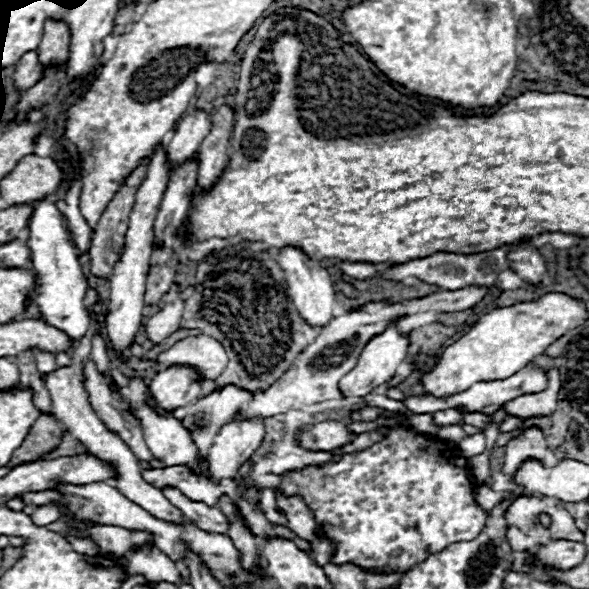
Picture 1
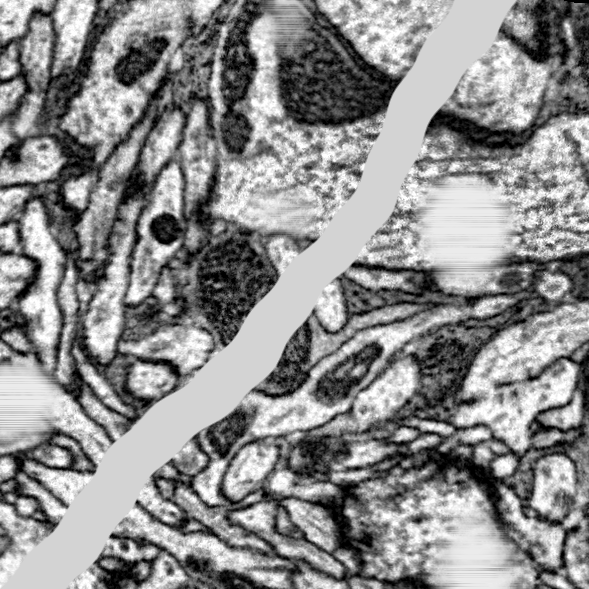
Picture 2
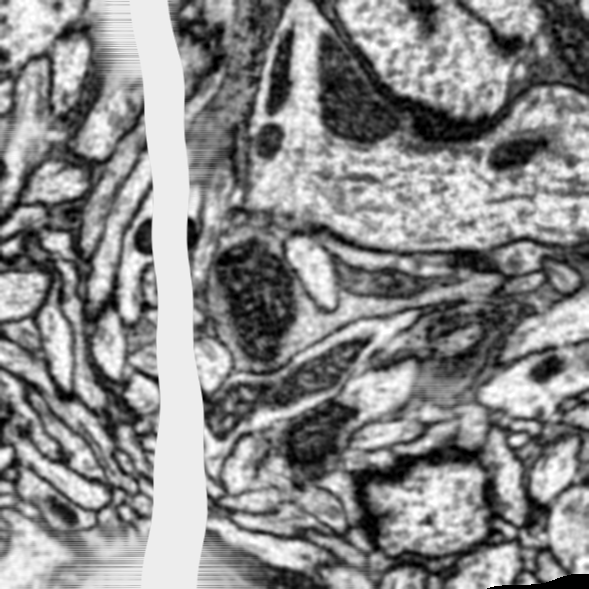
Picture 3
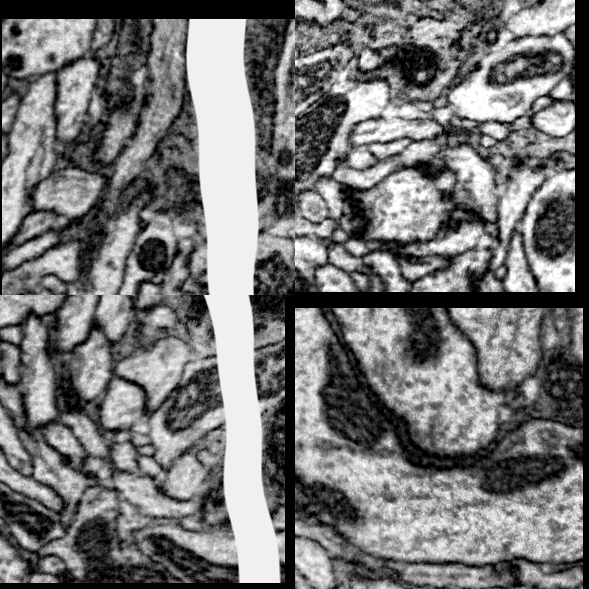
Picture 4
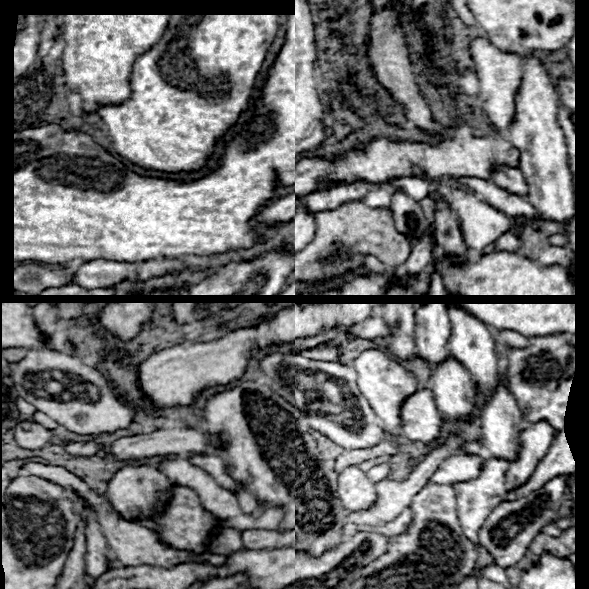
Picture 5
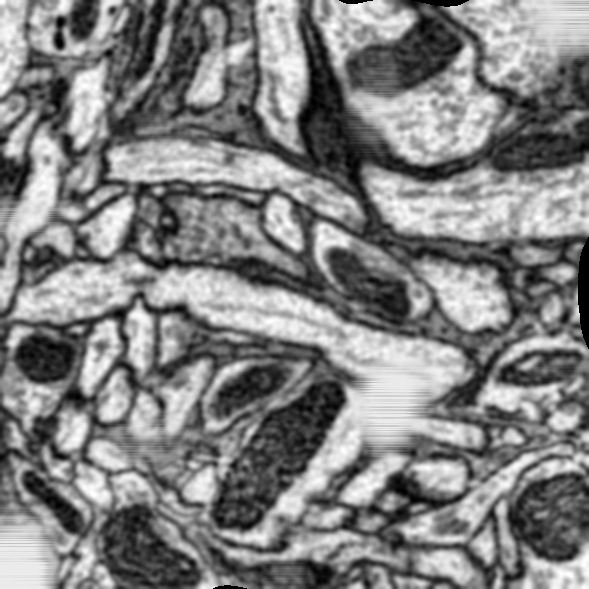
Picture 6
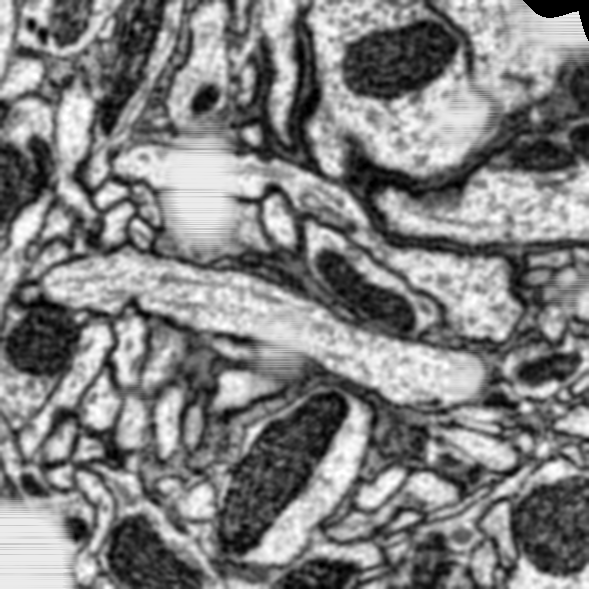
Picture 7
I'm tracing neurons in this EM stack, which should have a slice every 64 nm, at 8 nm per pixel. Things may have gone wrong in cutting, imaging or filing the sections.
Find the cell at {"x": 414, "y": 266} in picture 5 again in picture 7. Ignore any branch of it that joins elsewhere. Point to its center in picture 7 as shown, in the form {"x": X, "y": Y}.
{"x": 142, "y": 235}

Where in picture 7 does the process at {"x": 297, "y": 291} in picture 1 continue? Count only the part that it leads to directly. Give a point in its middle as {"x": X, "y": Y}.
{"x": 279, "y": 220}

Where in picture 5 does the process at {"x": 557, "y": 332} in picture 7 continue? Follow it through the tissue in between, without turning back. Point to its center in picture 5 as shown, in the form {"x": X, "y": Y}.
{"x": 45, "y": 314}

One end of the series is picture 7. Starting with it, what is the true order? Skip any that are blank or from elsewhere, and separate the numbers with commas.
7, 6, 5, 4, 3, 2, 1

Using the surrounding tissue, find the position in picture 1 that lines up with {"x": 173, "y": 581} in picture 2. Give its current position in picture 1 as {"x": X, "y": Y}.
{"x": 156, "y": 568}

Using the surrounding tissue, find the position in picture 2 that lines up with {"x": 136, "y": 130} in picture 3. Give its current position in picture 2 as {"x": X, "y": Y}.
{"x": 140, "y": 109}

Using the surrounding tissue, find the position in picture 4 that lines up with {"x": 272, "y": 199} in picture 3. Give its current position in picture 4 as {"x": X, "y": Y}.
{"x": 289, "y": 215}

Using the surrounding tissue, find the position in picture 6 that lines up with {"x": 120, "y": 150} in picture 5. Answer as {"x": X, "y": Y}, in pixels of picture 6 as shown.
{"x": 493, "y": 131}

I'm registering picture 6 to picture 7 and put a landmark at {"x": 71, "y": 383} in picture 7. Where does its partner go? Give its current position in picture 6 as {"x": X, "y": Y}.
{"x": 79, "y": 390}

